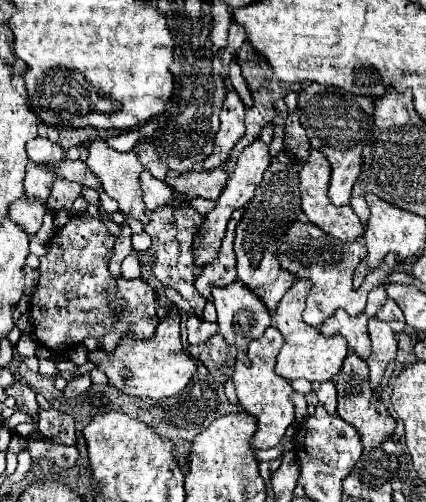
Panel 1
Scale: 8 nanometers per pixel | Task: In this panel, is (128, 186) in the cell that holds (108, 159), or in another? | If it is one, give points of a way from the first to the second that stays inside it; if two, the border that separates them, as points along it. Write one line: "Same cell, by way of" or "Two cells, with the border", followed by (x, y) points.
Same cell, by way of (113, 172)

